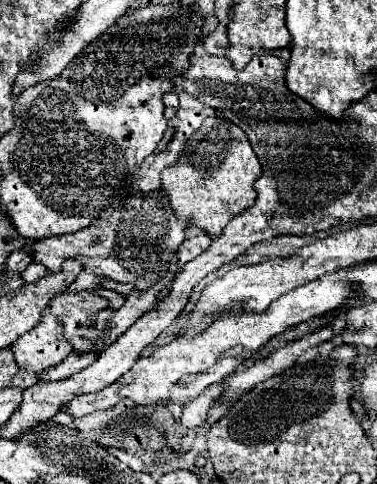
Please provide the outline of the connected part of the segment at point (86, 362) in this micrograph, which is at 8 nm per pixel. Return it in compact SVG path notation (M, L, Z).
M95 349L93 353L89 351L89 355L71 353L71 355L69 355L67 359L63 359L59 365L43 371L43 373L41 373L41 379L43 379L43 381L57 381L57 379L65 379L65 377L69 377L69 375L75 375L75 373L79 373L81 369L89 367L89 365L97 359L99 353L101 353L101 349Z

